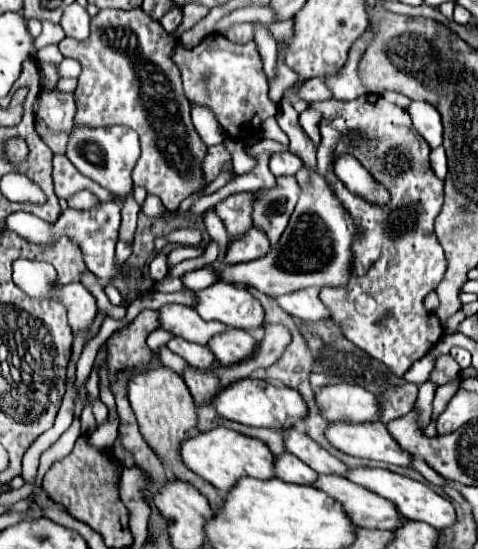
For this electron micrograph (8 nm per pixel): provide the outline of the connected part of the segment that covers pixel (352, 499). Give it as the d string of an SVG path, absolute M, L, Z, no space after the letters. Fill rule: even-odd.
M321 475L315 487L337 499L357 527L395 531L399 529L399 525L405 523L405 517L389 499L383 499L373 491L359 487L357 483L351 483L349 479Z

